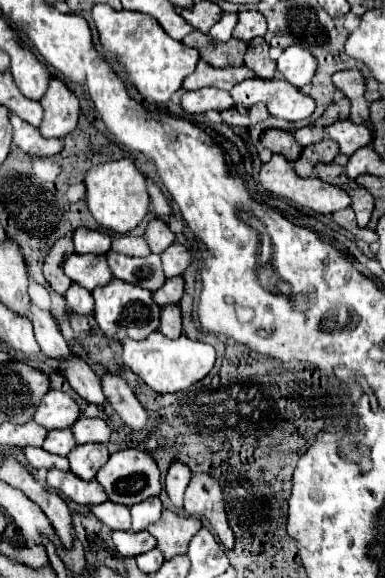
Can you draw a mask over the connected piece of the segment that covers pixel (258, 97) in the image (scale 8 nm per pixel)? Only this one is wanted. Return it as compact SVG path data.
M244 80L230 90L234 106L238 112L246 114L254 104L266 104L270 116L282 118L288 122L298 122L310 118L314 112L314 100L302 94L296 86L288 84L286 80Z

